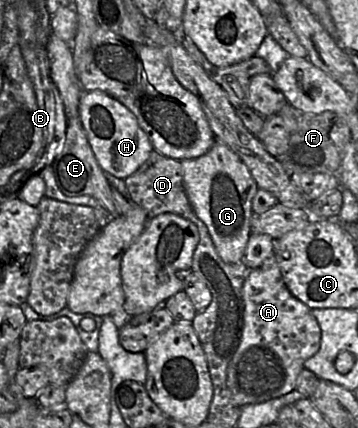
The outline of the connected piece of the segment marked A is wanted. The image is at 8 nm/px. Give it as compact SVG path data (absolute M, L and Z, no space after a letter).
M275 257L250 272L243 284L244 328L238 350L227 370L227 387L235 405L243 408L282 397L295 391L304 362L315 355L321 345L321 329L312 310L295 298L284 283Z

